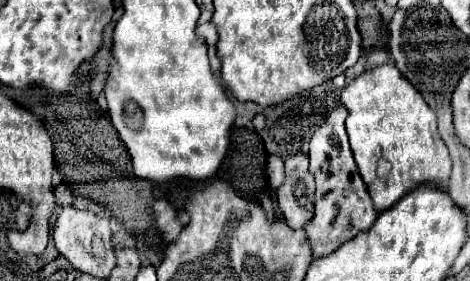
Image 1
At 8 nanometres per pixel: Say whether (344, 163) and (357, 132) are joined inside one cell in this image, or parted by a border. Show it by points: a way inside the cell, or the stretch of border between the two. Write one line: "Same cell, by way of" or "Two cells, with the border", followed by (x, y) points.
Two cells, with the border (341, 105), (344, 105), (345, 109), (348, 110), (345, 129), (357, 169), (360, 176), (364, 179), (366, 186), (368, 186), (374, 206), (379, 213)

